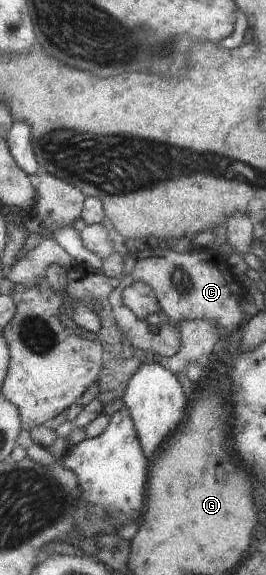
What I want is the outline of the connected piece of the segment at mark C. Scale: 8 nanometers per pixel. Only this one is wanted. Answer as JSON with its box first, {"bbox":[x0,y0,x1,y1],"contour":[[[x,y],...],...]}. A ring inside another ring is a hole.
{"bbox":[107,245,247,356],"contour":[[[146,245],[142,252],[133,253],[135,264],[131,273],[119,279],[118,285],[110,291],[107,300],[110,307],[111,322],[118,334],[125,335],[133,347],[147,355],[170,356],[179,349],[179,333],[176,324],[188,321],[209,321],[217,329],[218,344],[226,348],[226,339],[233,330],[241,330],[247,320],[240,307],[242,299],[247,298],[245,288],[239,283],[225,261],[225,255],[211,248],[192,248],[185,253],[162,250]],[[131,283],[147,285],[157,302],[158,312],[138,318],[125,307],[121,297],[122,289]]]}

